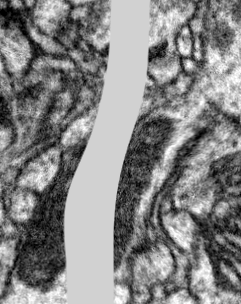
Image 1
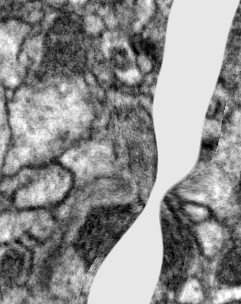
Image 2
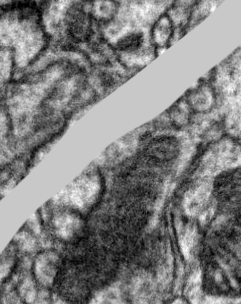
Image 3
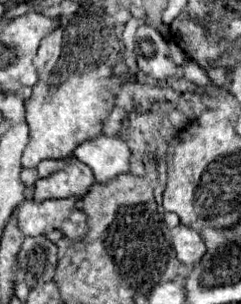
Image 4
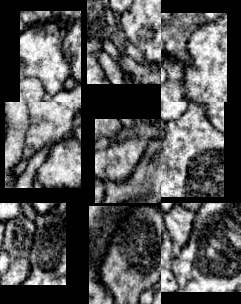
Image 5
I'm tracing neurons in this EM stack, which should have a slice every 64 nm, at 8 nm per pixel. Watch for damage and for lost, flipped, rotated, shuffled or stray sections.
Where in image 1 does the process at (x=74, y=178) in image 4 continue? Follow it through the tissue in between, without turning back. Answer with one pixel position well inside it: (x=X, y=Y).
(x=42, y=170)

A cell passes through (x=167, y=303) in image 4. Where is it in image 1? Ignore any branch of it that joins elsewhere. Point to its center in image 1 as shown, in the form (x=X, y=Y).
(x=177, y=302)

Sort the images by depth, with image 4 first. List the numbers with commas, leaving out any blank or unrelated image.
4, 2, 5, 3, 1

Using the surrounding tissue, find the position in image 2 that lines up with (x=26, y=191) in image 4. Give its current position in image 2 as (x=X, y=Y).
(x=5, y=202)

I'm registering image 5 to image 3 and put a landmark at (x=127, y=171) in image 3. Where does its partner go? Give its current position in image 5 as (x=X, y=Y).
(x=128, y=175)

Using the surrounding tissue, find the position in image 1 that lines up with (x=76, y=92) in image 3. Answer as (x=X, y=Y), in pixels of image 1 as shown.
(x=72, y=105)

